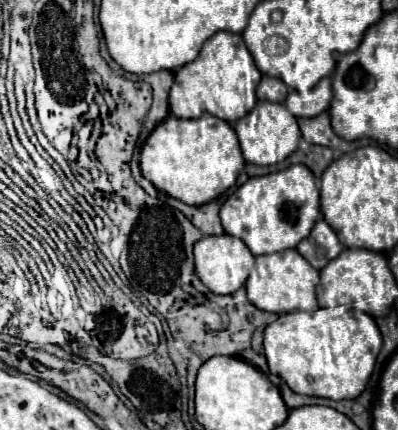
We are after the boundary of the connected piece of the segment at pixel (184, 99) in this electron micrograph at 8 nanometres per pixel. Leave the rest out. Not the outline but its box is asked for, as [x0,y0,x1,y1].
[170,32,262,124]

